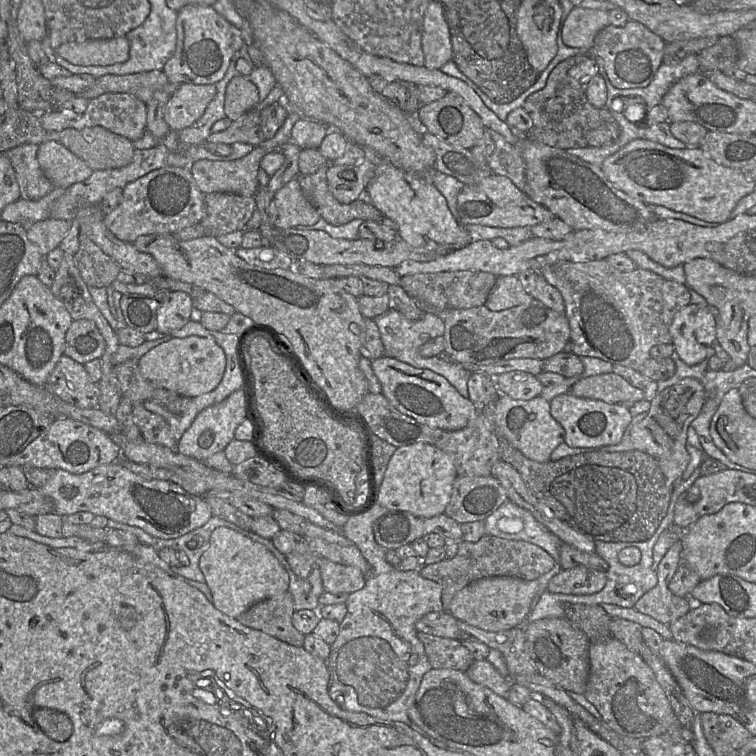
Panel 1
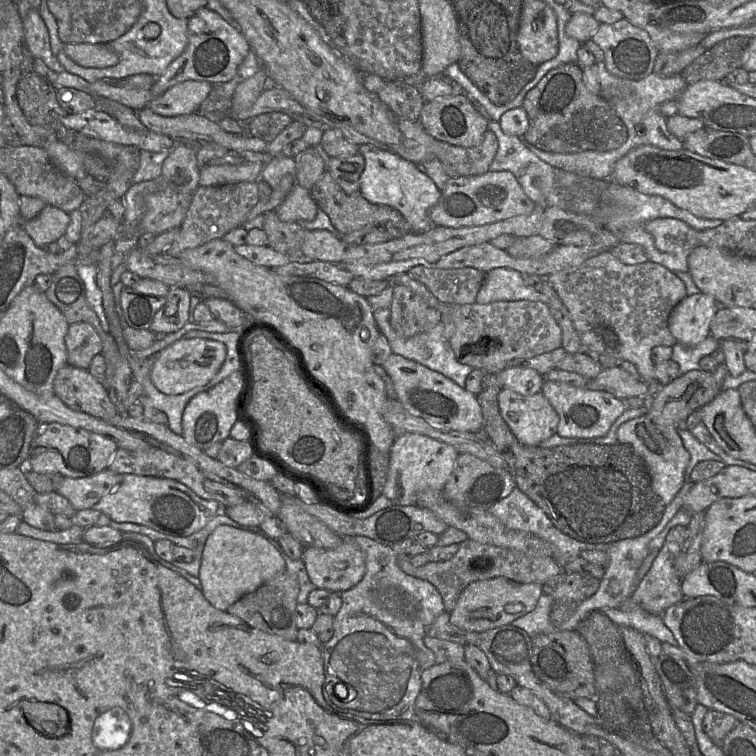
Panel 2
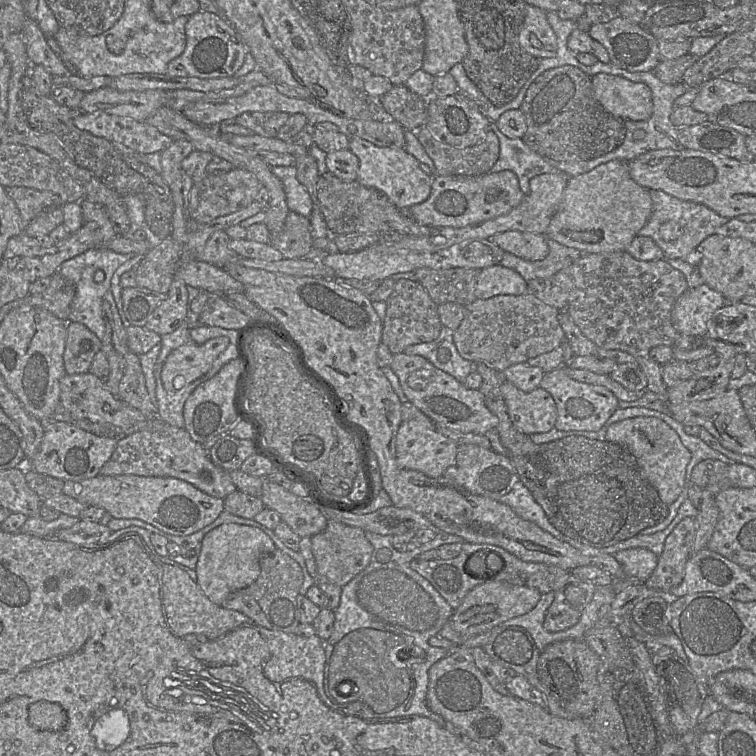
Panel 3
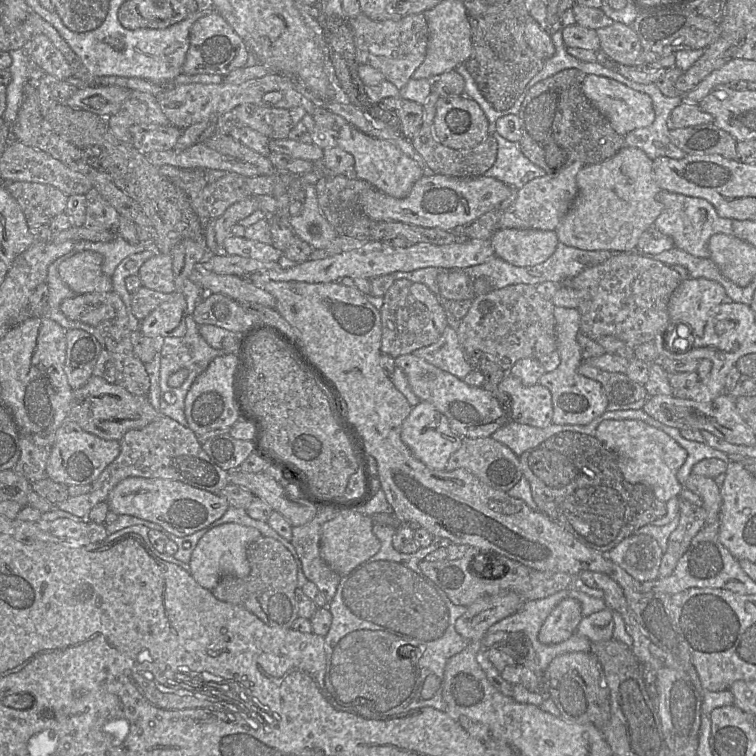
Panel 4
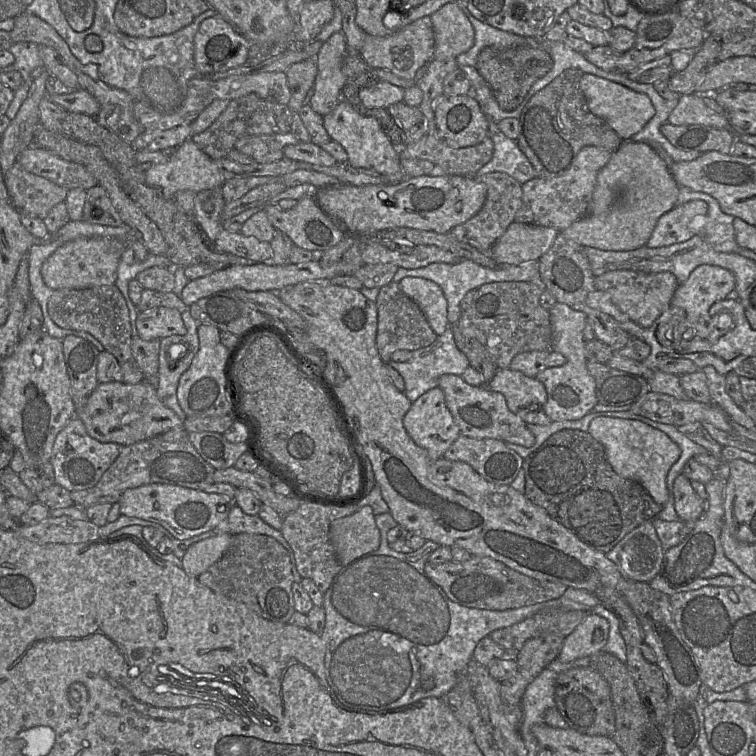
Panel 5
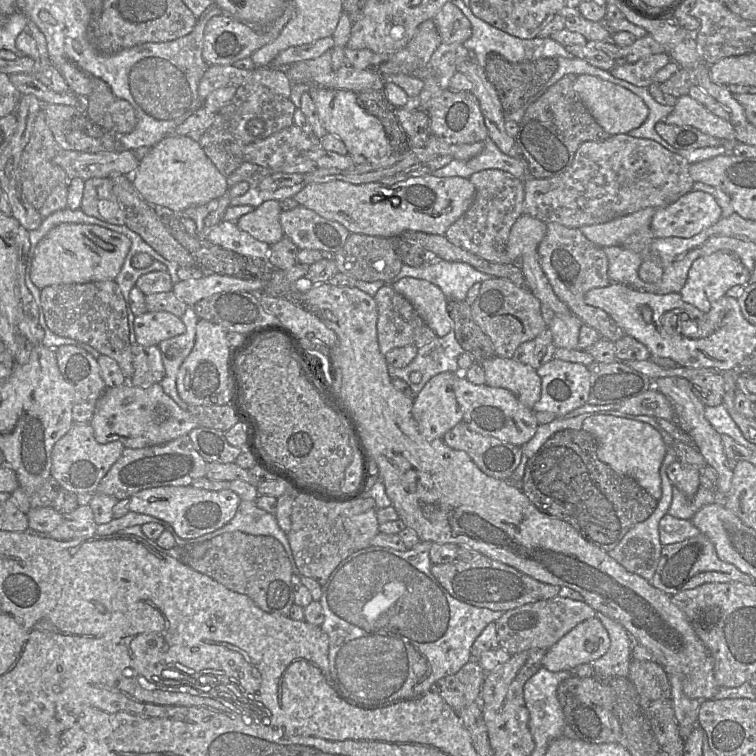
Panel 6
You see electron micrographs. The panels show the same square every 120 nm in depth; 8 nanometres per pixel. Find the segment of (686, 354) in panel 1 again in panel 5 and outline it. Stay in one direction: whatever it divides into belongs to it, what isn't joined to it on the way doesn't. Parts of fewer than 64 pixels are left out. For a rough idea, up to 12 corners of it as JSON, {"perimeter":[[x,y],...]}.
{"perimeter":[[703,264],[678,285],[671,306],[701,339],[714,341],[709,308],[735,289],[734,274]]}

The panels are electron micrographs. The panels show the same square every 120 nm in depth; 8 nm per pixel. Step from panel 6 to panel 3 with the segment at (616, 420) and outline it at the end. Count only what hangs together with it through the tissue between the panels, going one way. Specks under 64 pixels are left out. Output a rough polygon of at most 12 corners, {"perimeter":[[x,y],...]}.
{"perimeter":[[663,420],[615,422],[606,440],[636,457],[666,505],[687,486],[691,452]]}

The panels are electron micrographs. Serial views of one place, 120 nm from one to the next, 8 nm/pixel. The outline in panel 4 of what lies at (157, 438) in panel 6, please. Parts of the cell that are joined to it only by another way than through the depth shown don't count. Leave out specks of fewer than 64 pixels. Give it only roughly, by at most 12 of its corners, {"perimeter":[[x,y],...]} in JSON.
{"perimeter":[[92,375],[69,419],[120,441],[159,414],[147,396]]}

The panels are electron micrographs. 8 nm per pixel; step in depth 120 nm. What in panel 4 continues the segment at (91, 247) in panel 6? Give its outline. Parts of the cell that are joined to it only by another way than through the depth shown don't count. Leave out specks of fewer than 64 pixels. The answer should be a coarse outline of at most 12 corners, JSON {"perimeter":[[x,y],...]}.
{"perimeter":[[77,252],[59,265],[76,294],[110,292],[104,257]]}

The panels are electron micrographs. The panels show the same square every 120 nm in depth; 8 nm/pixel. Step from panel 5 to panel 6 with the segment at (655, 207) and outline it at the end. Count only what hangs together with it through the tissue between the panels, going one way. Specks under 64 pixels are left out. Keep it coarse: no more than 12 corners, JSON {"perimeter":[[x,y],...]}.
{"perimeter":[[657,208],[580,227],[600,247],[621,246],[650,226]]}

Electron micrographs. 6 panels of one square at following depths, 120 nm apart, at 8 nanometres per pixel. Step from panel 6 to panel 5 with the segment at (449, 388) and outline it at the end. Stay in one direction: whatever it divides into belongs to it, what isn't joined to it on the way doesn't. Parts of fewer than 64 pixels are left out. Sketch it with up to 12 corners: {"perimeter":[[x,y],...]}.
{"perimeter":[[438,386],[412,402],[403,425],[434,460],[460,435]]}

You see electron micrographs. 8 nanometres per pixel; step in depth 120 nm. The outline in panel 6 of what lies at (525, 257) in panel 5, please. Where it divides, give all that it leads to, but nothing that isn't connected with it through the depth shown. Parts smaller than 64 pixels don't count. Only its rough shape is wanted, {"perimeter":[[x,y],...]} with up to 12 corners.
{"perimeter":[[522,214],[512,226],[506,253],[518,262],[537,251],[547,223]]}

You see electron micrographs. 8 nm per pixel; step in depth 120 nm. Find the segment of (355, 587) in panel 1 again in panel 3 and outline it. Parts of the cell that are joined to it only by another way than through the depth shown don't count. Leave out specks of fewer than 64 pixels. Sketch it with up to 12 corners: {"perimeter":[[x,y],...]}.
{"perimeter":[[328,520],[311,537],[320,579],[346,585],[370,562],[365,531]]}

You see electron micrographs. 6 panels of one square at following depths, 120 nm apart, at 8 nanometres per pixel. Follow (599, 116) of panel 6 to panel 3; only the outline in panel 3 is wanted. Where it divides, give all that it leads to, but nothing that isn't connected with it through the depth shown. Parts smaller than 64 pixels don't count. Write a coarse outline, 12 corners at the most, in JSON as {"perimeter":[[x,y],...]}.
{"perimeter":[[606,73],[592,76],[595,99],[614,117],[652,115],[645,84]]}

